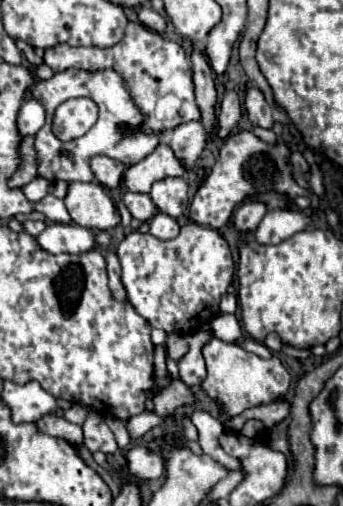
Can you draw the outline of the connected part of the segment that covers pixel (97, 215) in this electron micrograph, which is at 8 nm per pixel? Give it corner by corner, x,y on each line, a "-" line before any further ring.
95,181
69,183
65,205
71,219
81,227
111,231
121,223
121,217
107,191

